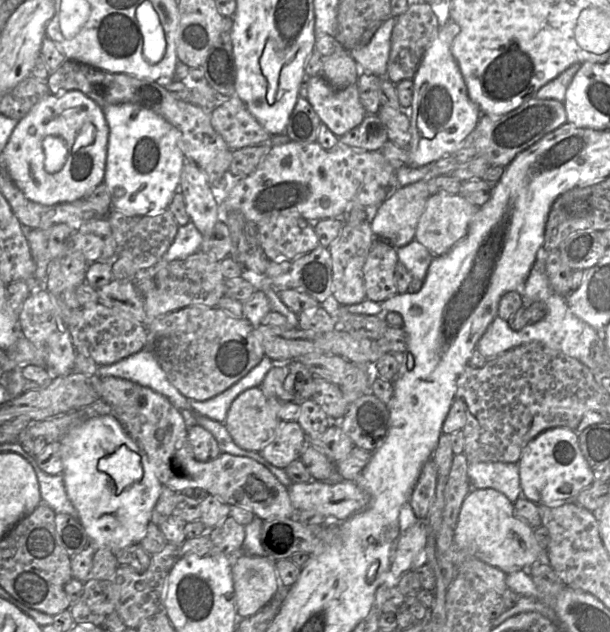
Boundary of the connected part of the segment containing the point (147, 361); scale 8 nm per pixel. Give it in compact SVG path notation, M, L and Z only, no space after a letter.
M147 348L116 363L97 366L96 375L129 380L165 396L178 410L190 409L190 400L170 383L156 356Z

